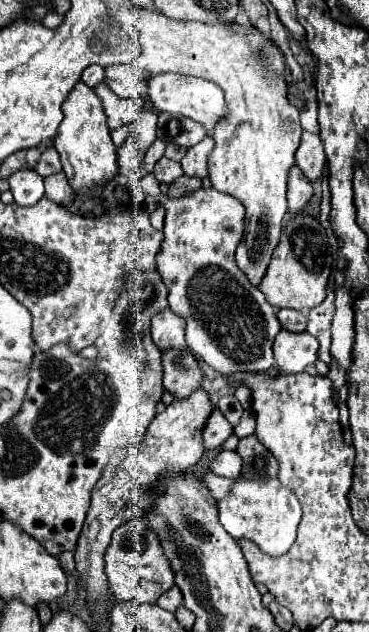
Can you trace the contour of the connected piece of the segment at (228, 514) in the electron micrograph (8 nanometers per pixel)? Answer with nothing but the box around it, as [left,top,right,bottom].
[216,479,302,557]

